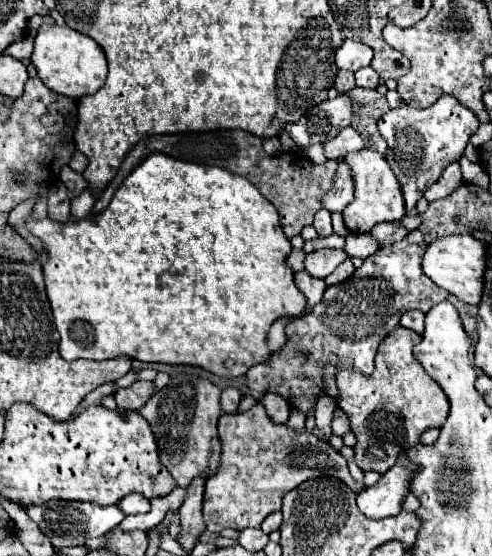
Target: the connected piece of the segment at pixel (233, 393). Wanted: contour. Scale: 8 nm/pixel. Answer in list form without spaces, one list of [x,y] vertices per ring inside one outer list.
[[[229,386],[221,392],[221,410],[225,414],[235,414],[239,410],[239,402],[241,402],[241,392],[237,388]]]

